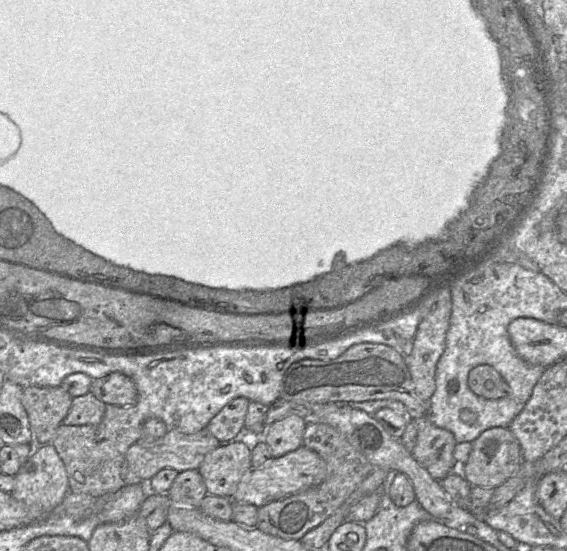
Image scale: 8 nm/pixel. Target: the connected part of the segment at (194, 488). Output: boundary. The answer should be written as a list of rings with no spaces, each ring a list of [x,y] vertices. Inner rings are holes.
[[[185,470],[178,473],[167,495],[173,504],[198,508],[208,492],[198,470]]]

